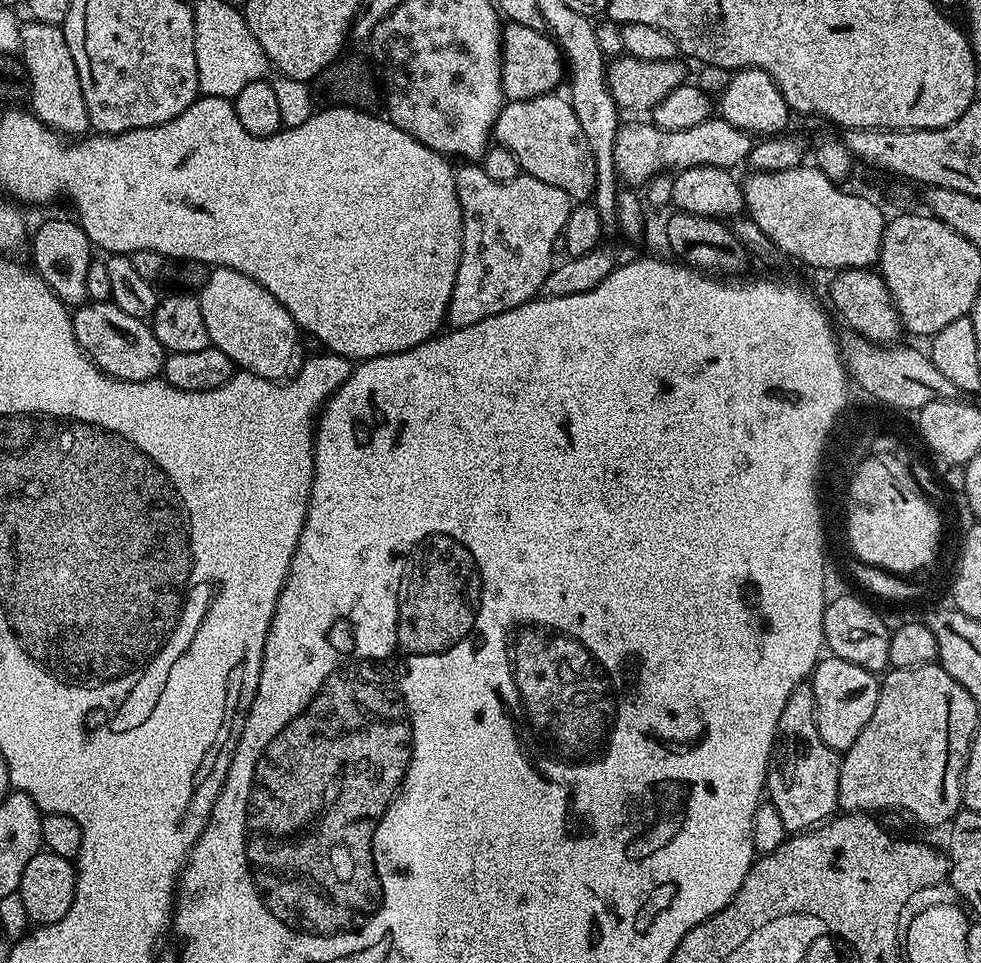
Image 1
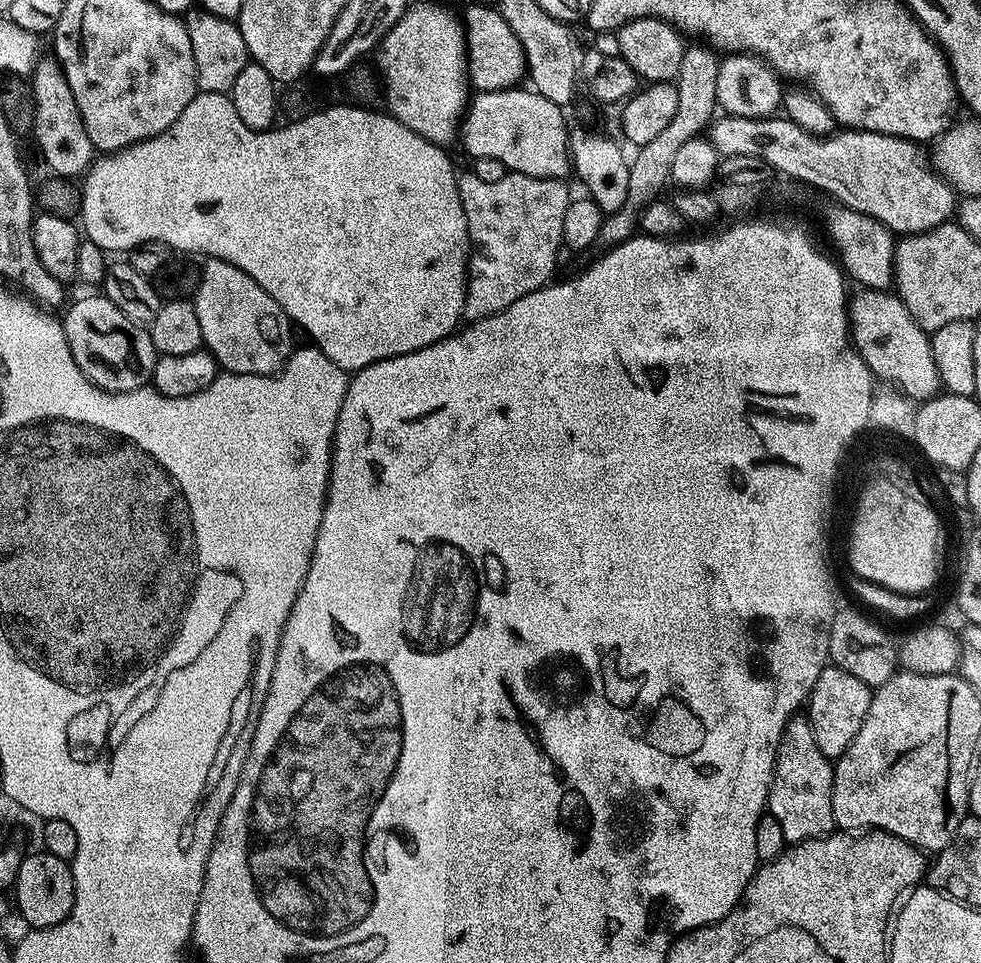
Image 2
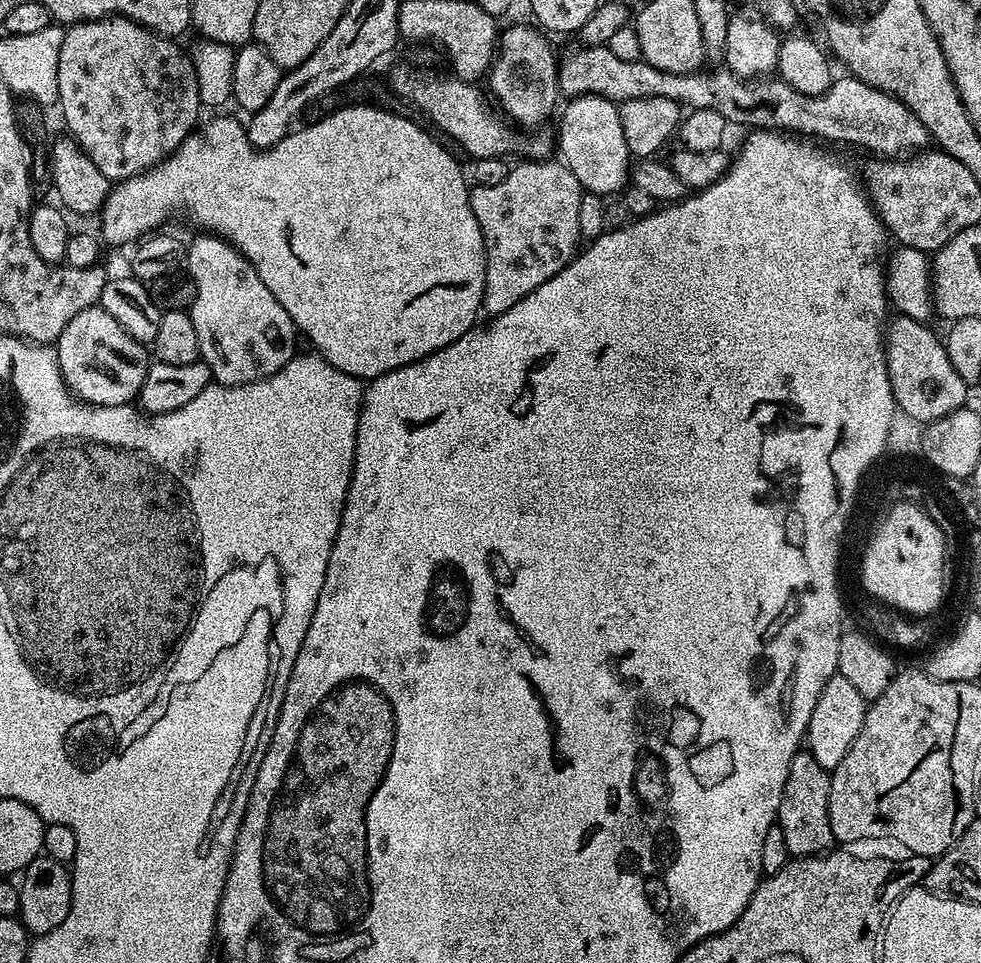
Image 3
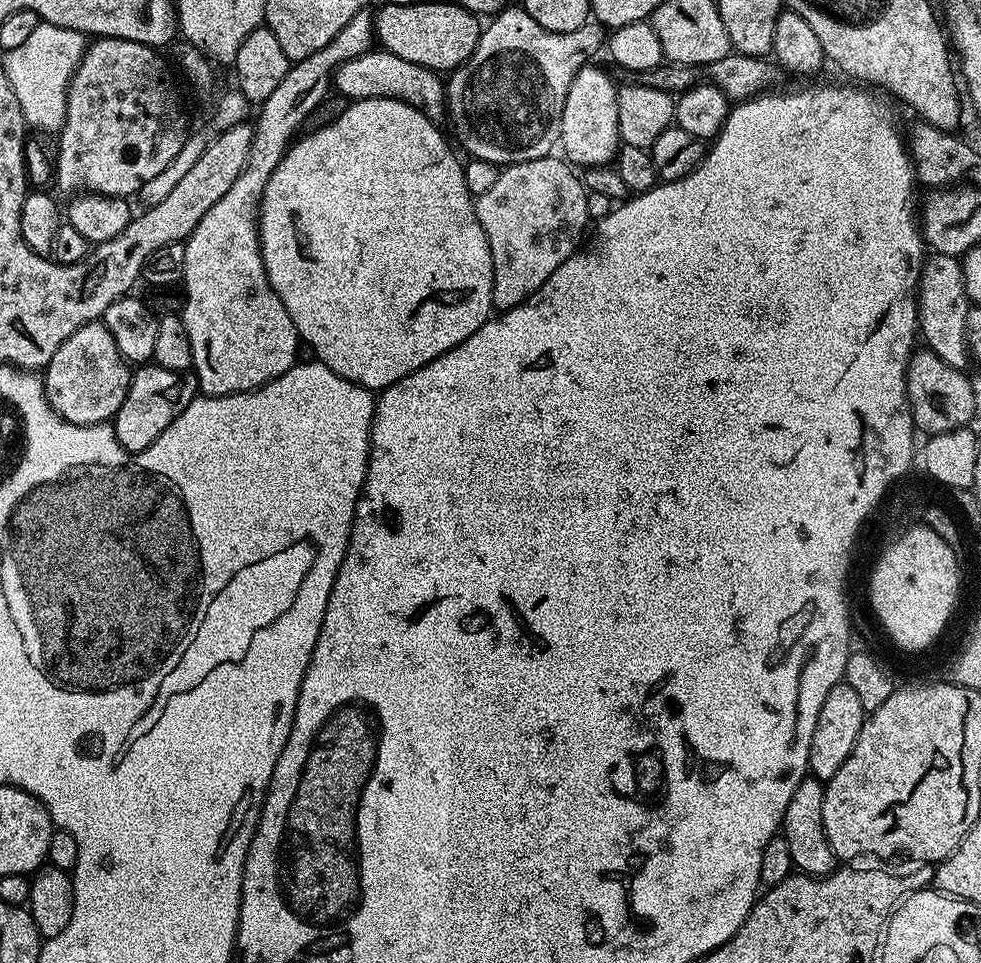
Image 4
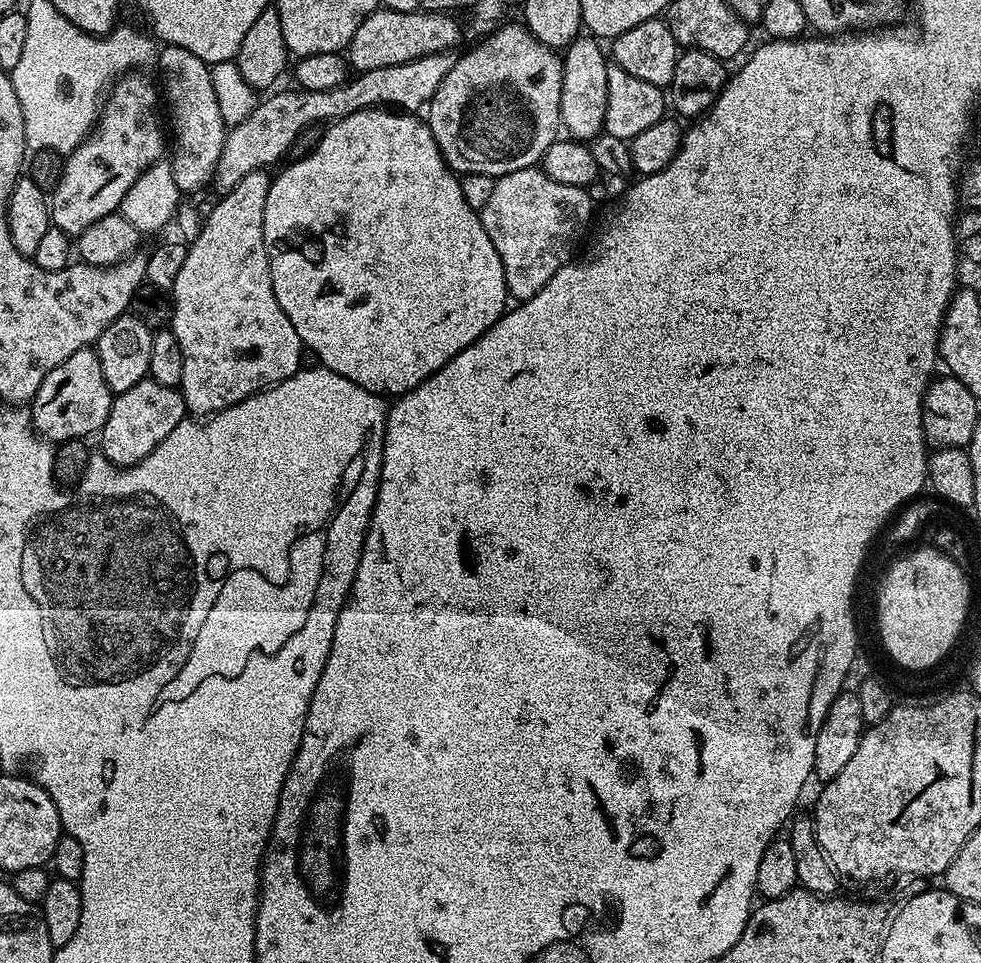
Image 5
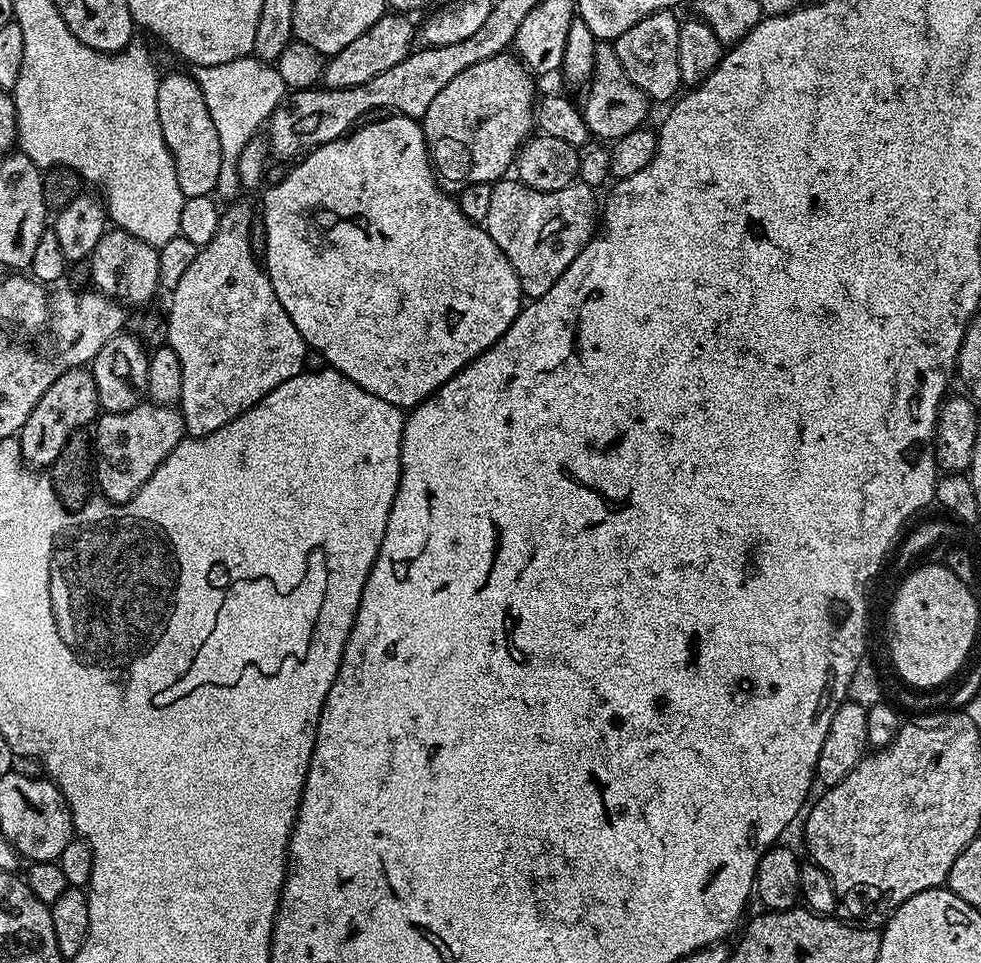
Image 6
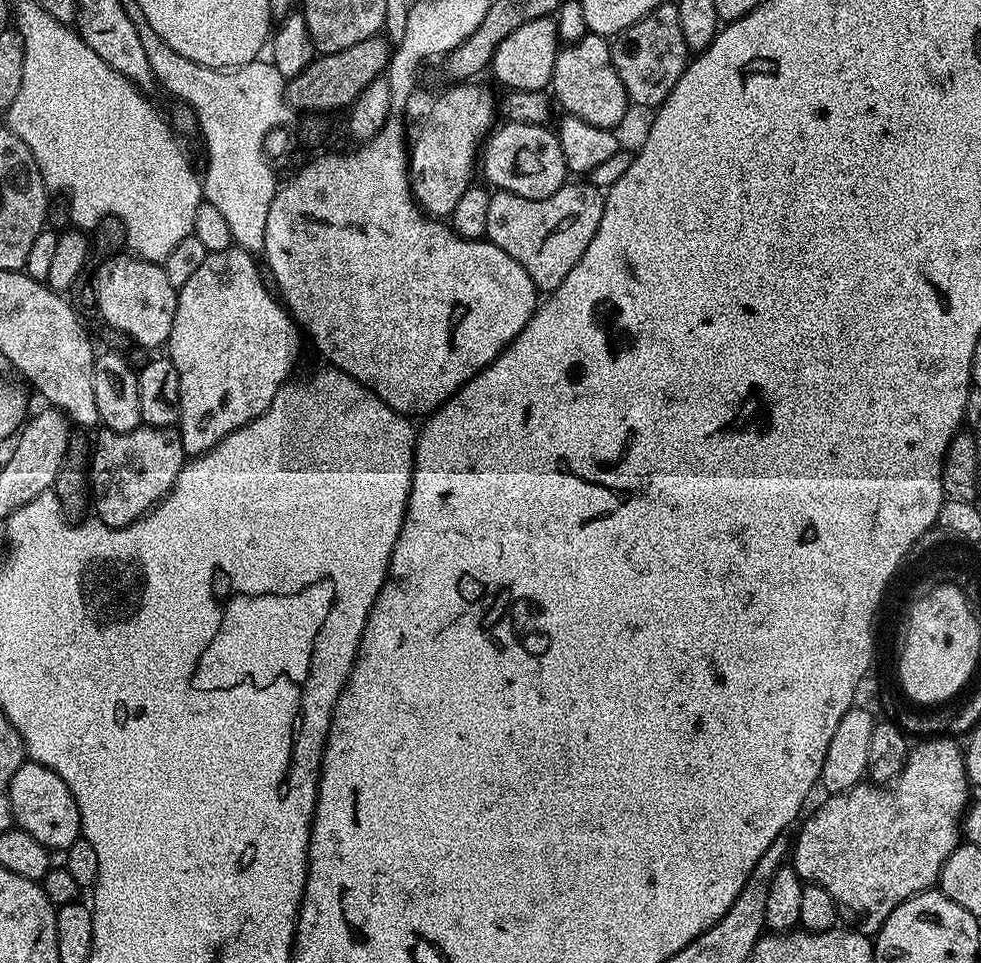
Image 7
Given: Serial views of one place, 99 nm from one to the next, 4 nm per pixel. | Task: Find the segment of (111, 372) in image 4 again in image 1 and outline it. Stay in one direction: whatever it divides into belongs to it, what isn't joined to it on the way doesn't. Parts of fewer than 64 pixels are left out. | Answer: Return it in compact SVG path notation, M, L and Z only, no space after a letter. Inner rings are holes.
M85 302L75 309L72 325L76 340L108 376L130 382L155 380L161 375L166 355L163 346L145 321L126 314L111 302Z

